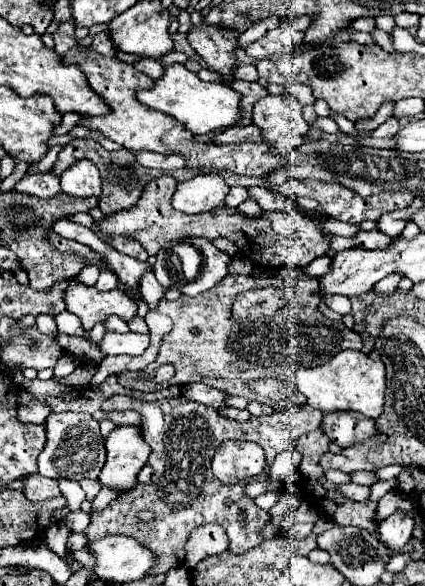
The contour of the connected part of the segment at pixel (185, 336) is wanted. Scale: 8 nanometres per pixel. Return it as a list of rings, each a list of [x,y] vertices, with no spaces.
[[[226,276],[218,286],[202,292],[196,298],[180,296],[178,300],[160,300],[158,312],[172,318],[172,330],[162,338],[162,346],[156,360],[141,372],[123,372],[118,374],[118,382],[126,388],[144,393],[161,389],[161,384],[149,383],[146,379],[162,364],[172,364],[176,376],[172,376],[164,386],[204,382],[210,388],[224,390],[232,396],[246,396],[258,400],[258,394],[250,388],[256,380],[278,378],[284,382],[284,400],[282,404],[304,404],[302,392],[296,388],[296,370],[302,366],[318,366],[334,358],[342,350],[362,350],[362,338],[358,332],[348,330],[342,322],[334,322],[318,312],[318,284],[310,280],[304,284],[304,290],[296,298],[288,300],[268,322],[252,322],[244,328],[236,326],[230,320],[230,308],[234,298],[240,292],[256,288],[252,276]]]

